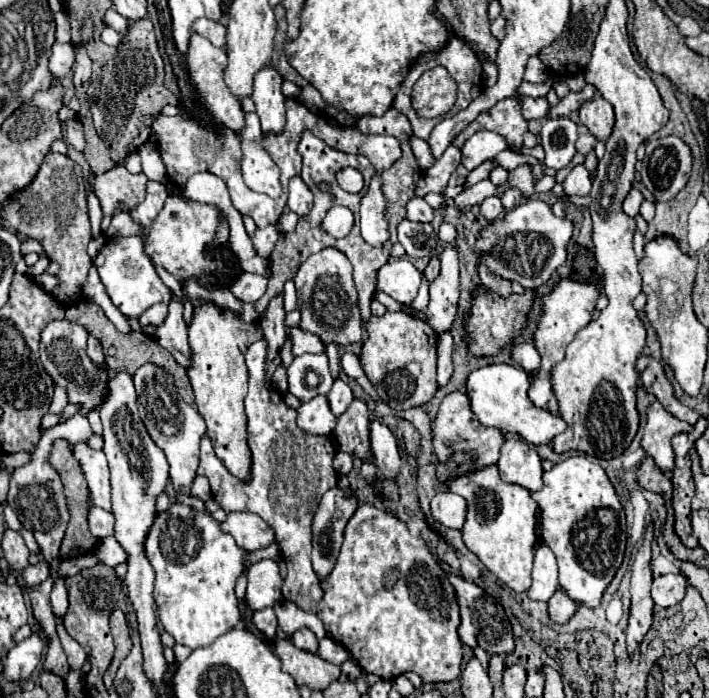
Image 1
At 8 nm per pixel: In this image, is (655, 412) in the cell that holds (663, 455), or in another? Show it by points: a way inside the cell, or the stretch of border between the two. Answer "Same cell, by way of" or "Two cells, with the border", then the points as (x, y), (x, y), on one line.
Same cell, by way of (663, 434)

